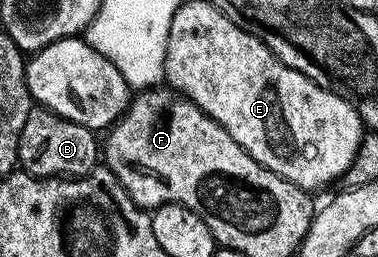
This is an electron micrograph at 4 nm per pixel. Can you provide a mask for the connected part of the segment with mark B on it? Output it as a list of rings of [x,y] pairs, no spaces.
[[[44,108],[32,109],[31,114],[25,120],[25,128],[21,128],[19,137],[19,160],[18,165],[22,173],[32,174],[34,178],[81,178],[84,174],[91,173],[96,169],[98,160],[101,158],[101,146],[95,143],[96,131],[71,120],[63,119],[54,112]]]

